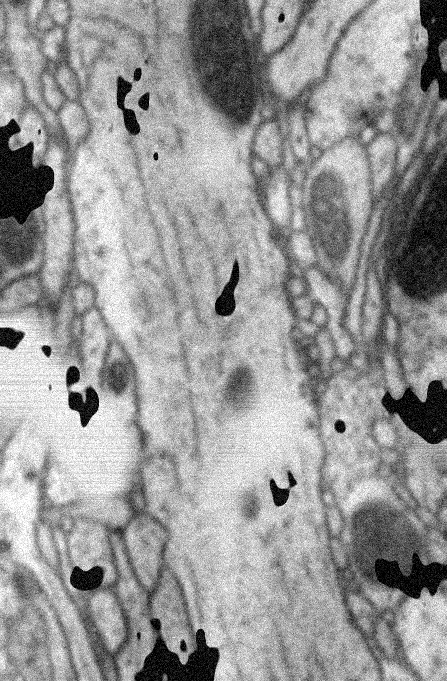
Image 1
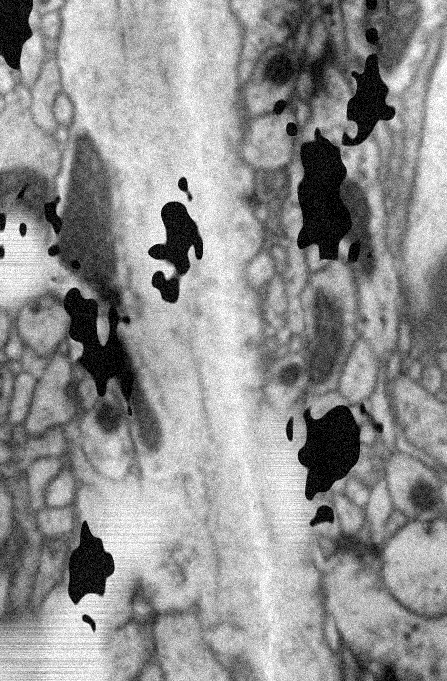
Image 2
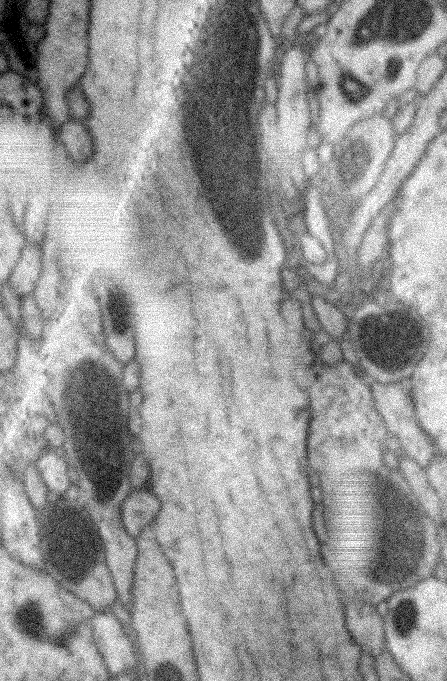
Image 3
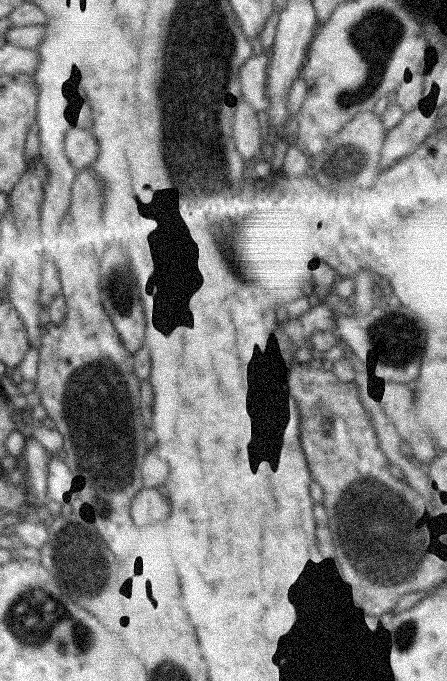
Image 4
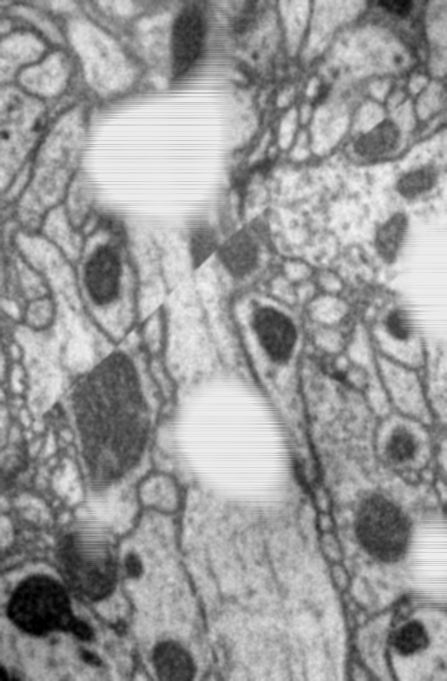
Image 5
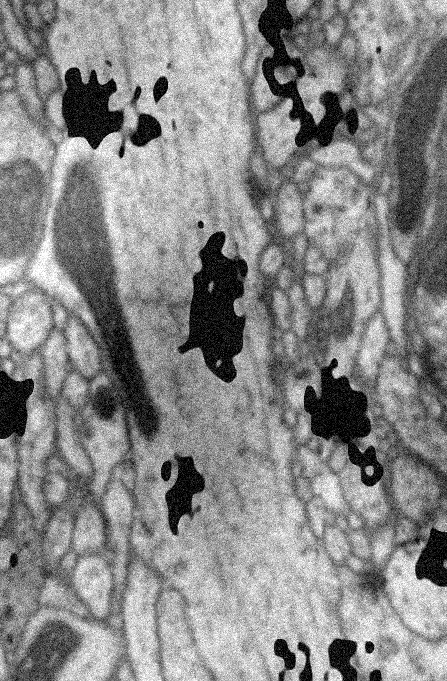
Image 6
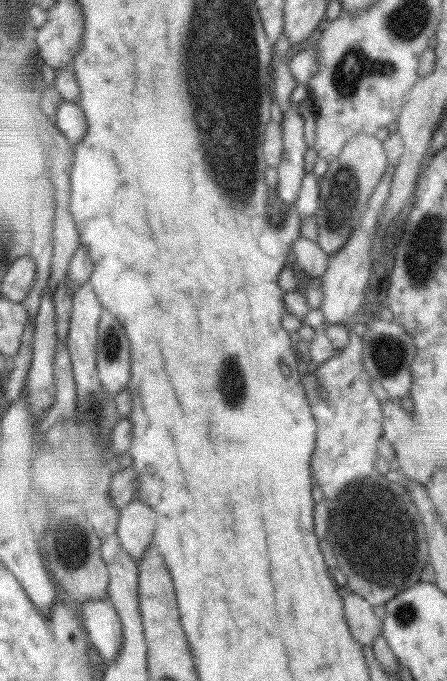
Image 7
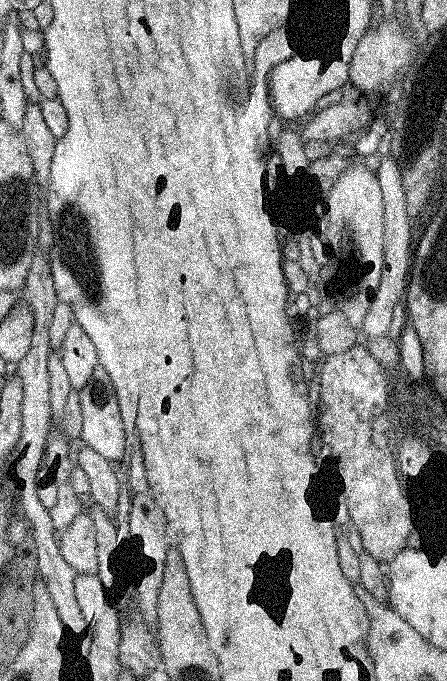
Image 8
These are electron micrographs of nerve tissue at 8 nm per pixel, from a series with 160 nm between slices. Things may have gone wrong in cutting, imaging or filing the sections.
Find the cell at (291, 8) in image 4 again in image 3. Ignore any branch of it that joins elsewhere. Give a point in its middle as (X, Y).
(294, 118)

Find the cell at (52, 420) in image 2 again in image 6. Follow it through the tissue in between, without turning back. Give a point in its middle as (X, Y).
(54, 352)

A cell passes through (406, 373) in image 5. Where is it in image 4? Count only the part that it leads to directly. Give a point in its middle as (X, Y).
(400, 403)

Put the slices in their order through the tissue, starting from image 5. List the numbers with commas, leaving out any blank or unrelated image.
5, 4, 3, 7, 1, 8, 6, 2

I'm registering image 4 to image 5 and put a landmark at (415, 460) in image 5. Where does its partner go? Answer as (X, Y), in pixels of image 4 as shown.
(414, 467)

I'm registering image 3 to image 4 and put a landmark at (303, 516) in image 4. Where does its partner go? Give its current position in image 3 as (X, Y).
(297, 511)

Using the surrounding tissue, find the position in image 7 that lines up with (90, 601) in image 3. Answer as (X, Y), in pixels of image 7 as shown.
(86, 609)

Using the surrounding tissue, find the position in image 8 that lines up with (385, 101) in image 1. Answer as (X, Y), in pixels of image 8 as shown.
(400, 95)

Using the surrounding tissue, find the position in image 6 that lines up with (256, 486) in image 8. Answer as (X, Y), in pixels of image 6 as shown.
(248, 521)

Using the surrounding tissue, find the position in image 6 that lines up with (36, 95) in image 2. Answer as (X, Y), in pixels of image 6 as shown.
(32, 84)

